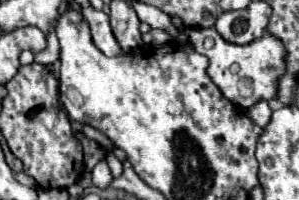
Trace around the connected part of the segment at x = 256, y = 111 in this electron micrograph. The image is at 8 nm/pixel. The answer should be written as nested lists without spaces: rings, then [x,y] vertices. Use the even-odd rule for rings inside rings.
[[[261,101],[261,103],[255,103],[255,105],[247,111],[247,115],[249,115],[259,127],[267,127],[269,121],[271,121],[271,107],[269,107],[269,103]]]

